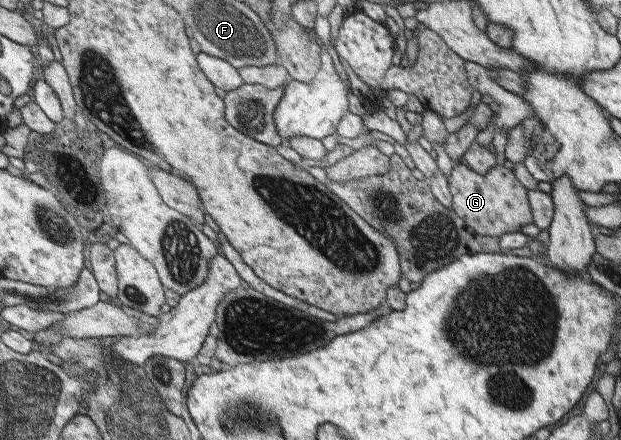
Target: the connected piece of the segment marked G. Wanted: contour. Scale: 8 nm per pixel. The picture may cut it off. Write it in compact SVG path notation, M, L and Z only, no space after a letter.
M463 162L452 164L447 188L451 196L451 210L456 217L475 233L498 237L505 233L515 233L520 227L531 223L531 214L525 198L525 188L517 182L517 177L503 165L493 165L485 174L477 173Z

